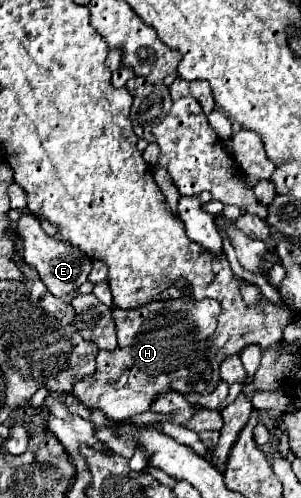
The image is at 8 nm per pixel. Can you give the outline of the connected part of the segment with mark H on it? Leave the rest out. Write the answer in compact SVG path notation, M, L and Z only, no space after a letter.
M181 298L181 300L157 300L157 302L149 302L143 308L135 308L135 310L117 310L113 308L113 318L117 324L117 338L119 338L119 348L115 348L113 352L99 352L97 354L97 368L93 374L83 376L83 378L75 378L73 380L73 396L89 410L101 410L107 418L121 422L125 418L131 418L135 414L147 412L153 398L159 392L169 390L169 380L175 378L187 378L189 376L189 368L193 368L193 364L197 364L197 360L203 358L203 348L205 342L213 336L215 328L217 328L217 316L221 314L221 304L217 304L217 300L189 300L189 298Z

